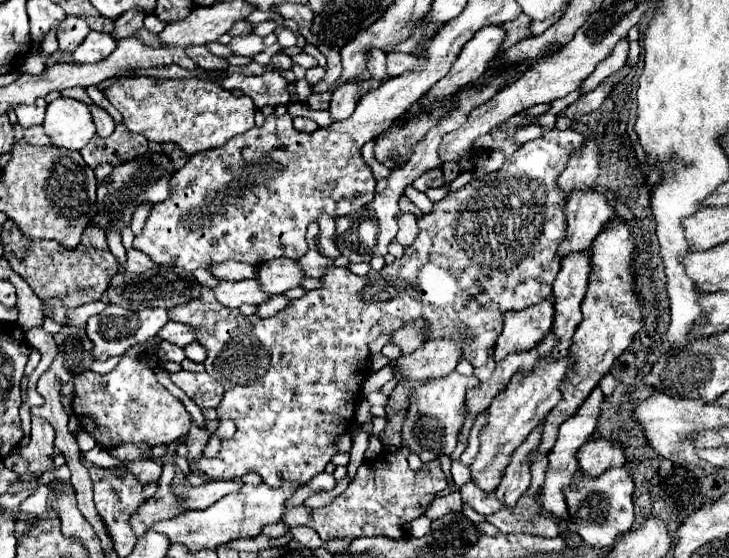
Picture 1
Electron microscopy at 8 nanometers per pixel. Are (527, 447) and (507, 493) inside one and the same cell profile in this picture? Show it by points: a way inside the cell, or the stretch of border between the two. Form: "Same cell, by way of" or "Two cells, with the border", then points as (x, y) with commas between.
Same cell, by way of (510, 473)

